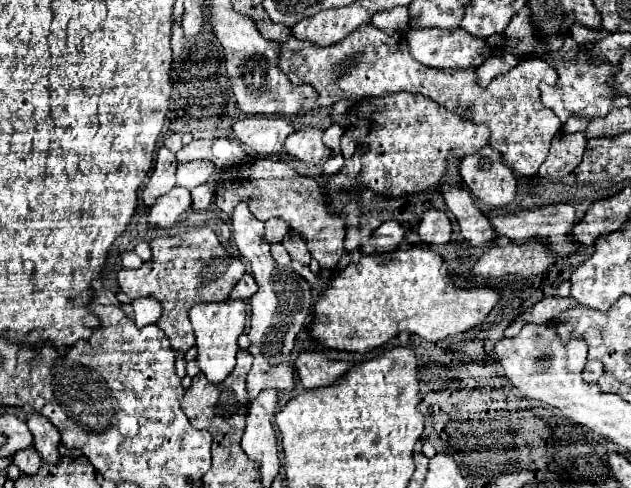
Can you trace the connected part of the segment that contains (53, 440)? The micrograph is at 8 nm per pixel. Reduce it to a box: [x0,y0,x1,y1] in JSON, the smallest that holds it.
[26,414,62,464]

